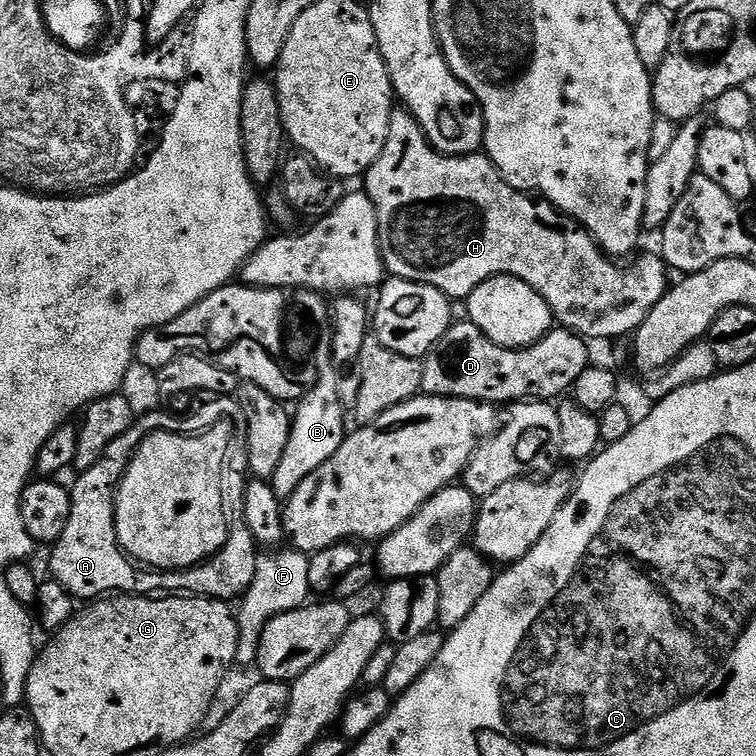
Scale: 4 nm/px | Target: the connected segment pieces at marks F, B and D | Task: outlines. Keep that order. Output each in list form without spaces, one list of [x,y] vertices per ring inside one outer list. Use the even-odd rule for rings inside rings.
[[[282,548],[261,553],[256,559],[254,579],[240,598],[236,608],[238,626],[238,650],[236,661],[241,667],[253,665],[257,658],[258,642],[262,630],[272,617],[288,613],[307,604],[312,591],[309,586],[309,555],[293,548]]]
[[[321,342],[316,345],[314,353],[316,365],[315,371],[318,373],[315,384],[311,390],[304,395],[304,399],[295,405],[294,415],[291,417],[292,433],[290,442],[286,442],[286,454],[282,454],[282,462],[278,462],[278,470],[274,470],[270,481],[272,489],[277,496],[287,498],[291,496],[301,482],[310,473],[318,470],[322,462],[326,462],[342,446],[346,435],[344,429],[344,415],[346,409],[338,398],[338,373],[336,367],[332,365],[332,349],[327,343]]]
[[[456,322],[423,357],[420,391],[425,396],[453,396],[493,406],[525,400],[552,402],[571,393],[574,382],[578,382],[578,374],[590,366],[588,347],[590,344],[585,337],[570,328],[556,326],[530,346],[507,348],[490,342],[490,338],[471,322]]]

